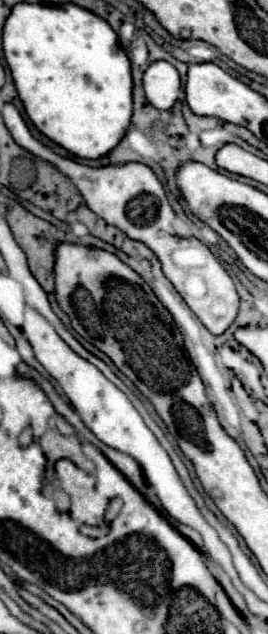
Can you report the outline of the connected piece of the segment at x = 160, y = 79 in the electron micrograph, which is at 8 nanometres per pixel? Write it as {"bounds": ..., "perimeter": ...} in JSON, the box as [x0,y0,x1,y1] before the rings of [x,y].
{"bounds":[143,61,181,109],"perimeter":[[[155,61],[143,75],[143,89],[147,101],[157,109],[171,109],[181,91],[181,79],[175,67],[167,61]]]}

